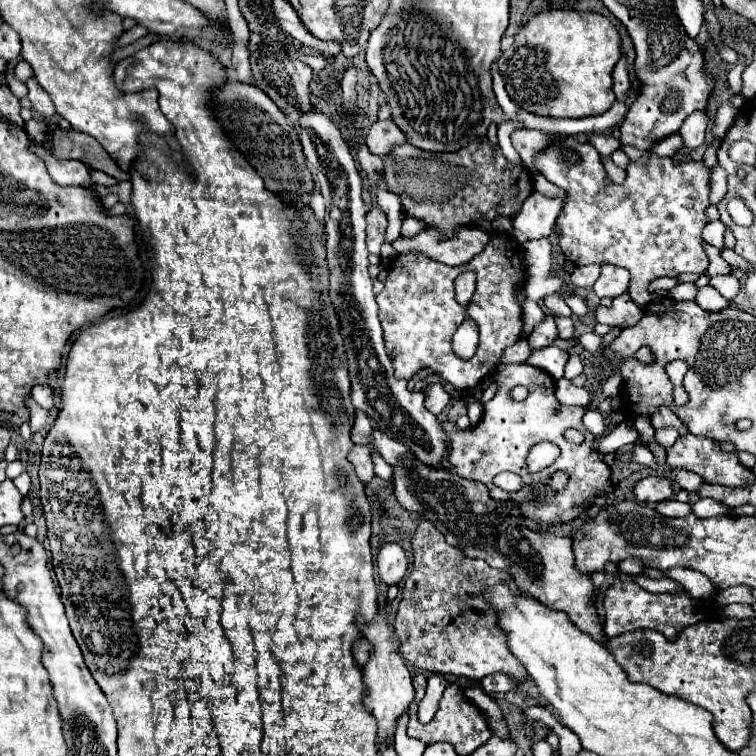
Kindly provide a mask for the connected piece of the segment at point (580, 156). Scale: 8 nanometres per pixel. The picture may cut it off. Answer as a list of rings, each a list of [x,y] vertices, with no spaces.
[[[671,134],[653,144],[649,160],[641,160],[637,164],[629,164],[627,180],[619,184],[607,184],[607,176],[603,164],[599,160],[599,152],[591,142],[579,142],[577,138],[557,138],[541,148],[535,154],[535,168],[549,182],[557,184],[567,192],[567,204],[559,214],[557,224],[561,226],[559,242],[563,256],[573,264],[617,264],[629,270],[631,286],[629,294],[639,304],[645,306],[651,302],[651,292],[647,284],[661,276],[677,276],[681,272],[707,272],[709,258],[703,249],[702,230],[708,223],[705,220],[705,208],[709,206],[709,170],[703,162],[683,162],[675,164],[671,158],[683,146],[679,134]]]

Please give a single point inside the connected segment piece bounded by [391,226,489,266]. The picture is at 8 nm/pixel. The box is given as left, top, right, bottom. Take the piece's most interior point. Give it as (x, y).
(467, 242)

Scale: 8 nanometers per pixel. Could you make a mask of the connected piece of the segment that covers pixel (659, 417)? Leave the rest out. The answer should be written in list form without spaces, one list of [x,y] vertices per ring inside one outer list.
[[[659,408],[653,416],[653,428],[667,428],[667,426],[673,426],[677,428],[677,432],[683,436],[683,434],[689,434],[689,428],[685,424],[681,424],[681,420],[669,410],[669,408]]]

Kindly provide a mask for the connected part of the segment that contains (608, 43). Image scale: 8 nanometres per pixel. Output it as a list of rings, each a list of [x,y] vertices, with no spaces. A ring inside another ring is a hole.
[[[547,10],[529,18],[497,64],[519,108],[541,116],[585,118],[603,114],[615,102],[613,68],[621,54],[621,34],[603,14]]]

